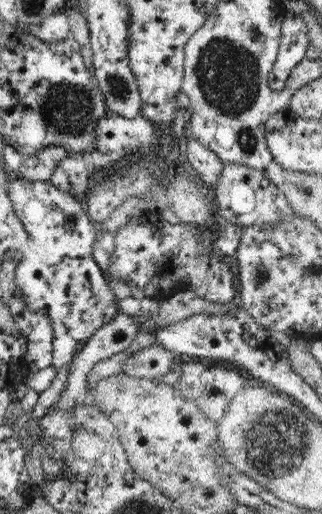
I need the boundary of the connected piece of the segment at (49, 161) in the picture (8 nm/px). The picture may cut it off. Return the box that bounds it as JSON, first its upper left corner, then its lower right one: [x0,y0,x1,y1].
[17,146,67,181]

